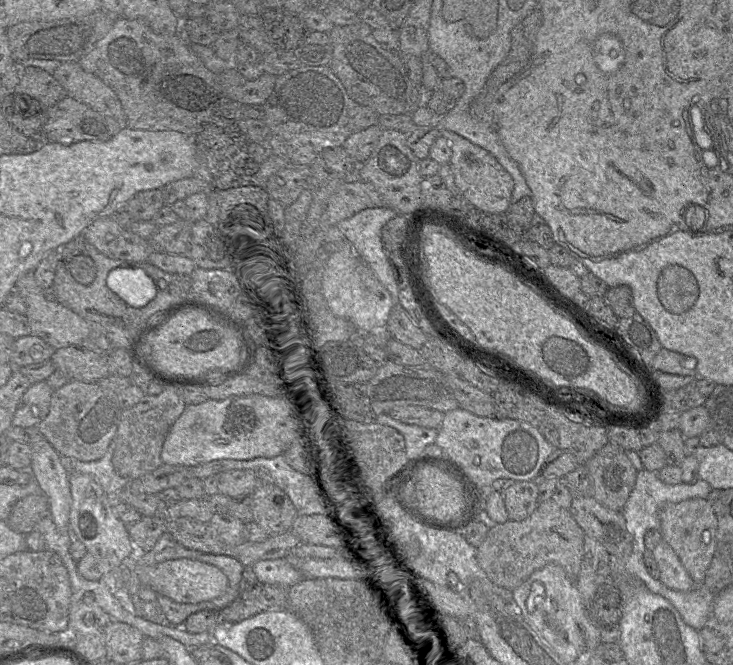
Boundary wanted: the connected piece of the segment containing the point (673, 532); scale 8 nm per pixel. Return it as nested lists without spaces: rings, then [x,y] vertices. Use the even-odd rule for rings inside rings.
[[[693,498],[665,504],[659,513],[660,532],[671,546],[695,585],[702,585],[717,545],[717,518],[708,499]]]

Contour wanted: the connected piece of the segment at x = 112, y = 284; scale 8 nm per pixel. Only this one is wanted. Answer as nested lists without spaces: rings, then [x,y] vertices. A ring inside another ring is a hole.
[[[116,268],[106,278],[108,288],[134,308],[147,305],[157,294],[153,280],[141,269]]]

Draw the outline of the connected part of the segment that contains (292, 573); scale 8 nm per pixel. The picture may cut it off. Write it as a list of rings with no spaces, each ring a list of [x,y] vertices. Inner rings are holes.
[[[286,558],[260,560],[253,563],[252,569],[260,583],[290,587],[303,579],[302,574]]]

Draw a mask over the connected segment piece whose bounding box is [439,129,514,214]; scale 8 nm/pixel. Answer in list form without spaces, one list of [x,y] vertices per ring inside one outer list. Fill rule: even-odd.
[[[439,129],[439,135],[445,137],[450,143],[452,155],[449,165],[461,196],[482,212],[504,214],[511,204],[514,189],[511,175],[493,155],[464,137],[445,129]]]

